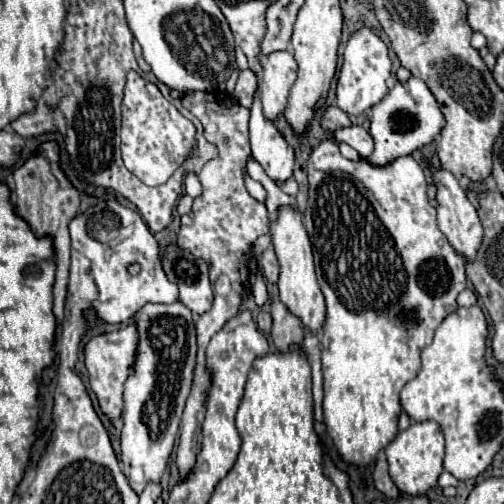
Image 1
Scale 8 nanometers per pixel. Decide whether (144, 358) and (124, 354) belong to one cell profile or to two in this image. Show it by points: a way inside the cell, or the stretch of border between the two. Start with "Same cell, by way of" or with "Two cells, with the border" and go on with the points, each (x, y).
Two cells, with the border (120, 421), (124, 413), (124, 384), (127, 381), (127, 377), (131, 374), (131, 367), (133, 366), (135, 353), (138, 349), (139, 334), (134, 323)

